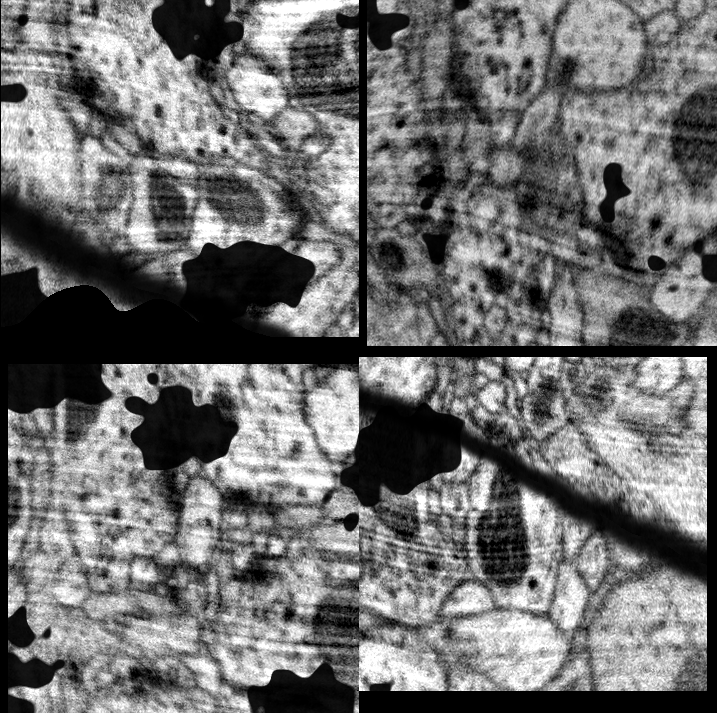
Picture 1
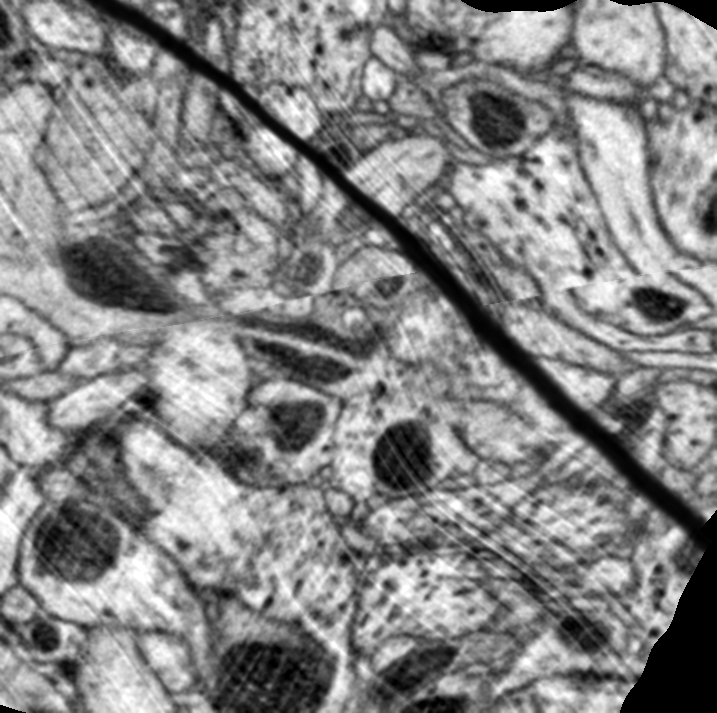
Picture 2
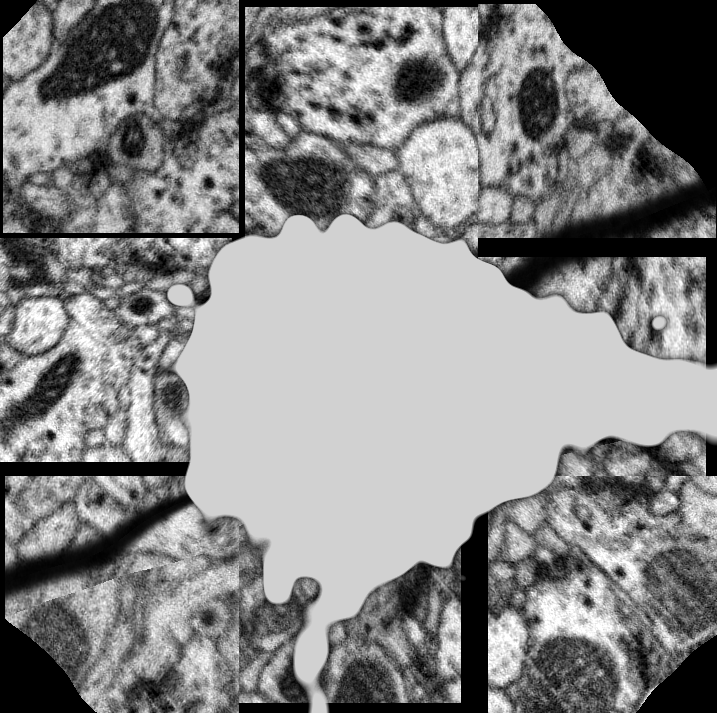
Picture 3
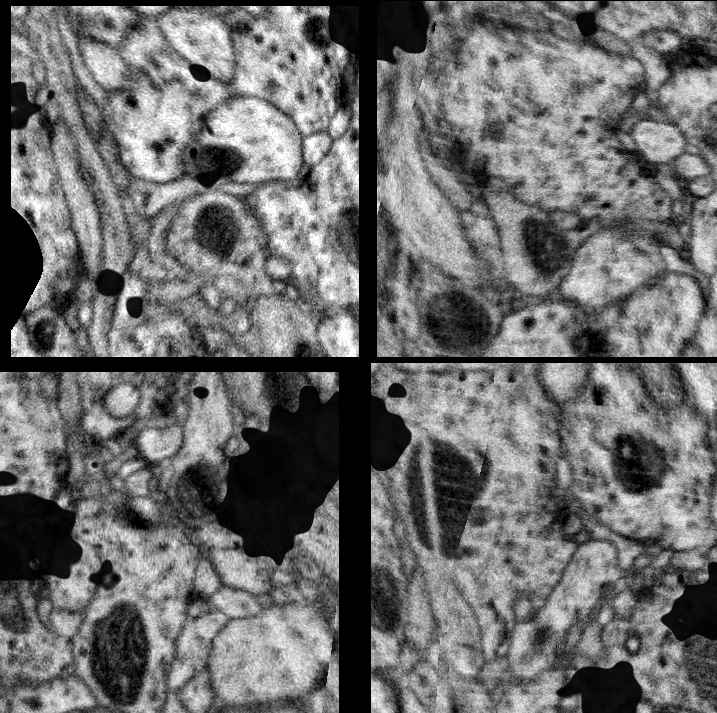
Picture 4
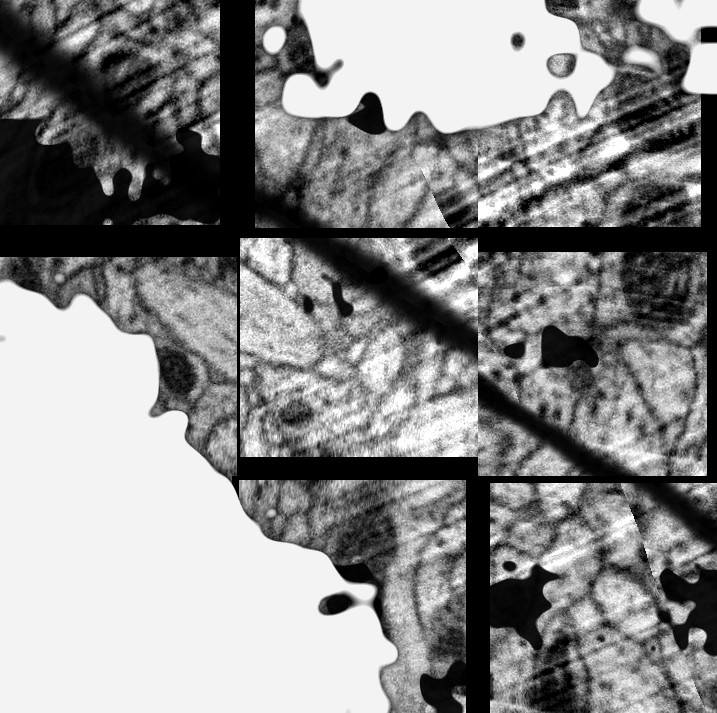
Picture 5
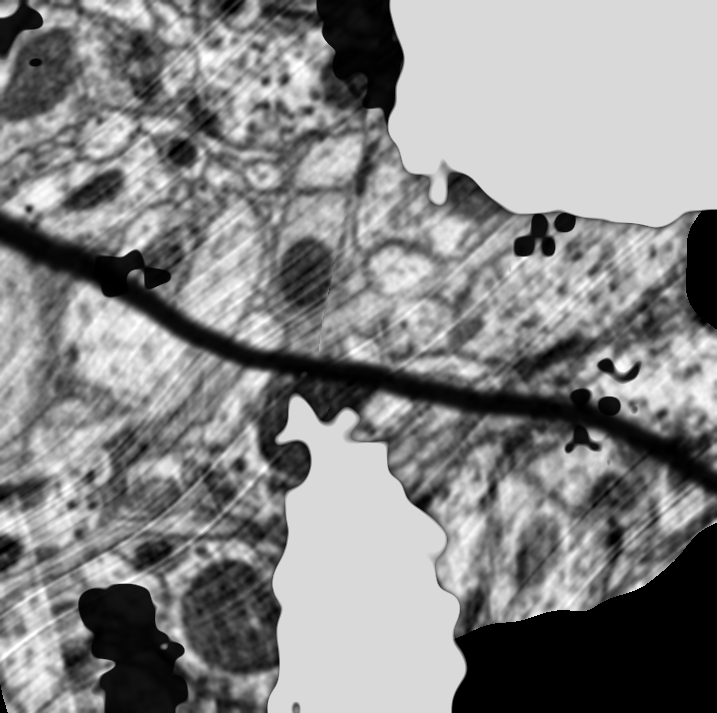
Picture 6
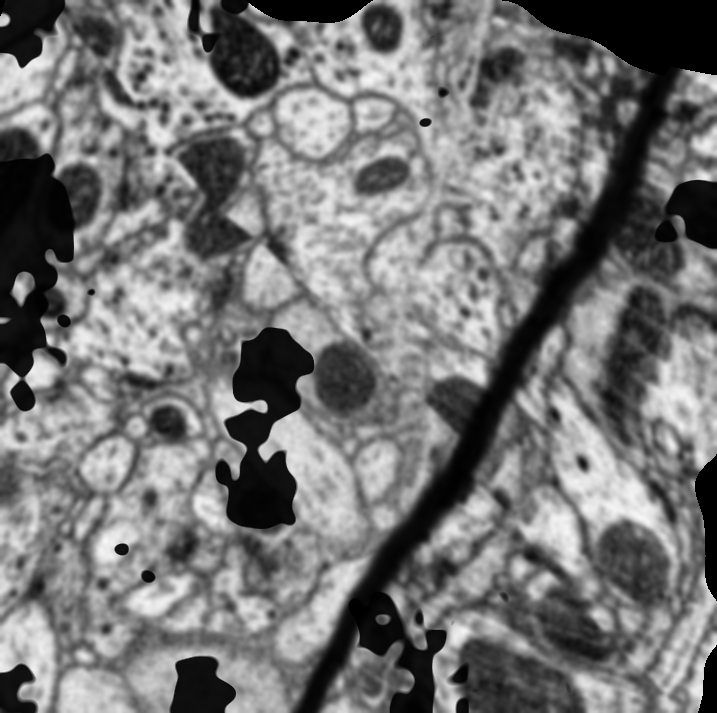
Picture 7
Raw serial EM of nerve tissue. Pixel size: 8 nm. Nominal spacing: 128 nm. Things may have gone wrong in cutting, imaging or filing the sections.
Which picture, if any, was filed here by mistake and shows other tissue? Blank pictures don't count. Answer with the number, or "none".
none

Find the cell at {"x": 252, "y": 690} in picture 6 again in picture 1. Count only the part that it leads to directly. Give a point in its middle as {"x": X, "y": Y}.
{"x": 245, "y": 214}

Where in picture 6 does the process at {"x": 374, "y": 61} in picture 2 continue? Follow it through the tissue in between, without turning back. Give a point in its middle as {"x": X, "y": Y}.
{"x": 135, "y": 13}

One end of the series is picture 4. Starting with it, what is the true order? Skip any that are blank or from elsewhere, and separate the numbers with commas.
4, 1, 3, 6, 7, 5, 2

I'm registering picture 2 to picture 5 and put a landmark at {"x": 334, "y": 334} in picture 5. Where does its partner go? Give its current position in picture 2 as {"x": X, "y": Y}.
{"x": 310, "y": 272}

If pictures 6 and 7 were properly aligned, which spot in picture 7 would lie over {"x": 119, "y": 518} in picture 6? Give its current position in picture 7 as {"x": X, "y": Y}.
{"x": 374, "y": 701}

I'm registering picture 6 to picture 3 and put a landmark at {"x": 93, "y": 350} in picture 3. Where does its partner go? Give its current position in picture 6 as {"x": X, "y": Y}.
{"x": 122, "y": 181}

